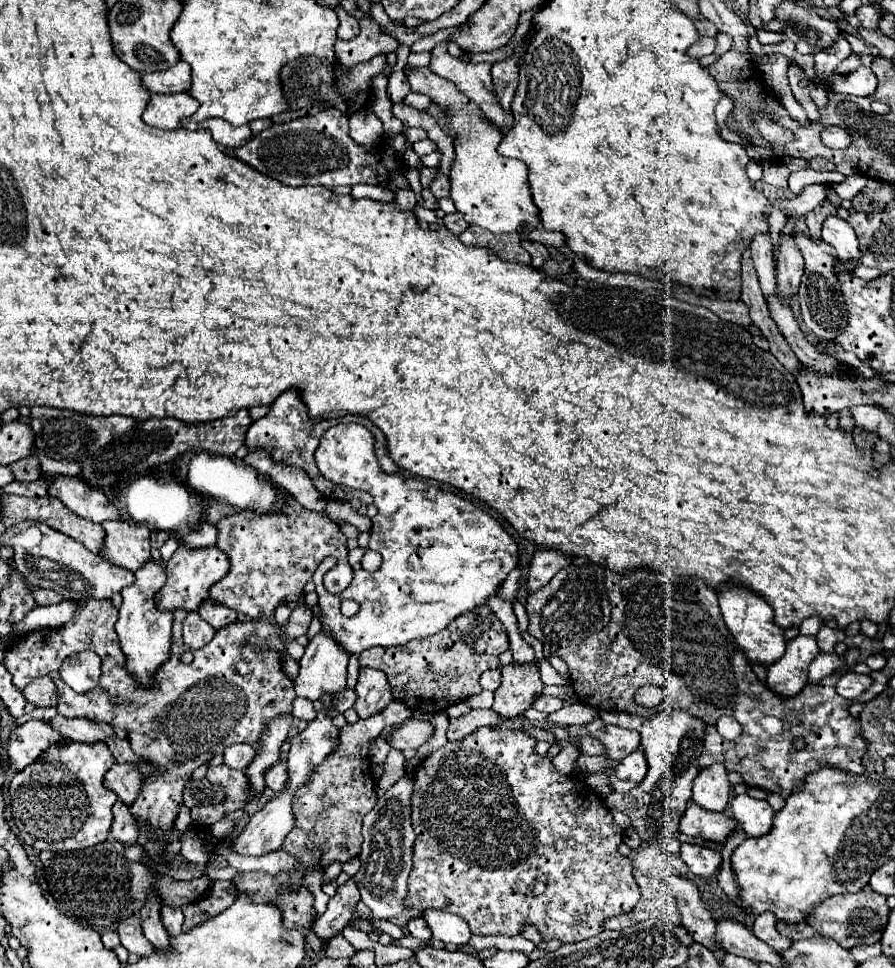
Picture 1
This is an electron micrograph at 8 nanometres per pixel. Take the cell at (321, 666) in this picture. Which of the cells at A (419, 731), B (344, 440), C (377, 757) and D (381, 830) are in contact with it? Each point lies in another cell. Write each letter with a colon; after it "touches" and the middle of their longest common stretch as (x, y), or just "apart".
A: apart
B: touches (337, 639)
C: apart
D: apart

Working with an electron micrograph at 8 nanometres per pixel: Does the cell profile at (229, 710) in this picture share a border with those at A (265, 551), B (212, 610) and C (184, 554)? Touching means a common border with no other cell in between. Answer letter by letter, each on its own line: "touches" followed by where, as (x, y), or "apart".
A: touches (261, 619)
B: touches (227, 624)
C: touches (180, 608)

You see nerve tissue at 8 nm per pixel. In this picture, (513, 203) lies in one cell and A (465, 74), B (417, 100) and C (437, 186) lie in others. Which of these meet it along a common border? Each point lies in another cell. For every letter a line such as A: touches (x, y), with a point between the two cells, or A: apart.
A: touches (462, 92)
B: touches (423, 93)
C: touches (449, 186)

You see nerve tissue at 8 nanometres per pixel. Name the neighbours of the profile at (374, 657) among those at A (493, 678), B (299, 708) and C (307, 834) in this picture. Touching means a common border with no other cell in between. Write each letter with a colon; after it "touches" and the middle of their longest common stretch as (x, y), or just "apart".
A: touches (482, 673)
B: apart
C: touches (404, 702)

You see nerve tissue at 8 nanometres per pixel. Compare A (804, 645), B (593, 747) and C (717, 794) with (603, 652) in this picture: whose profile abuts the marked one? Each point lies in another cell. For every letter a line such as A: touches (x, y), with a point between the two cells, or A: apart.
A: touches (784, 695)
B: apart
C: touches (716, 762)

